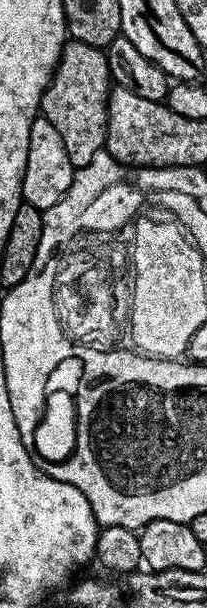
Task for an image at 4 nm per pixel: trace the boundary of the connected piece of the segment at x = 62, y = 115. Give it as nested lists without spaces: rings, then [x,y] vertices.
[[[78,39],[66,42],[53,71],[53,79],[41,98],[40,114],[55,125],[74,169],[87,166],[95,153],[105,150],[110,90],[109,66],[104,50]]]

